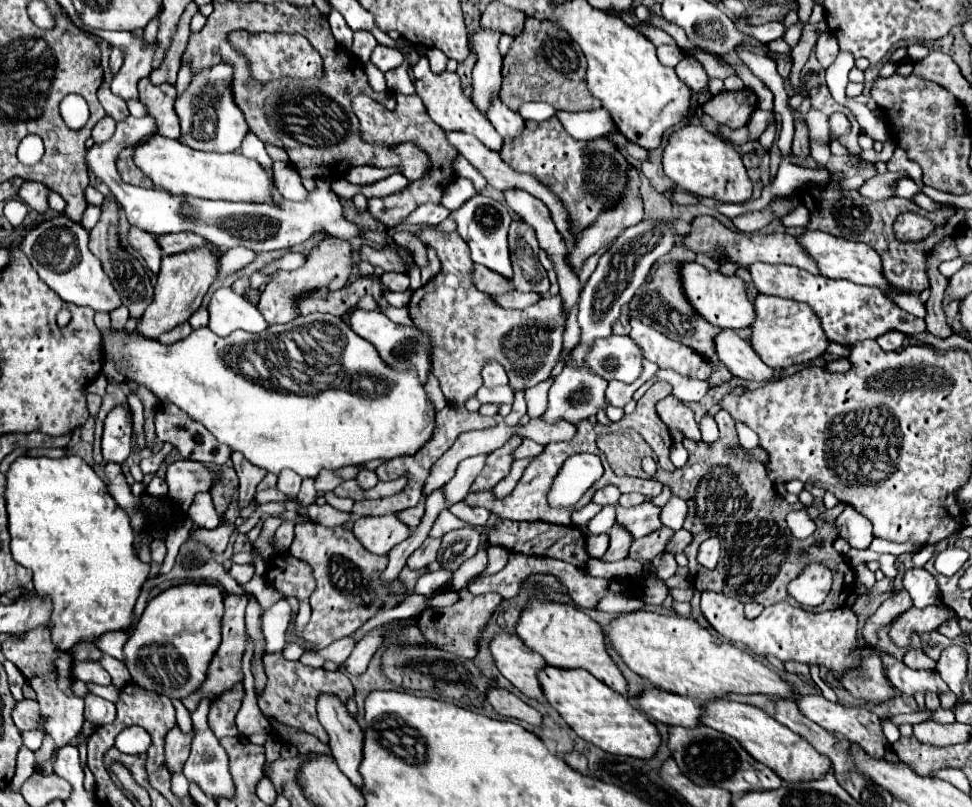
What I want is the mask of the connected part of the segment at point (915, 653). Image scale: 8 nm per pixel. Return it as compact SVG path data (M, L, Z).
M907 649L903 655L903 663L909 667L935 667L935 661L931 661L921 649Z

